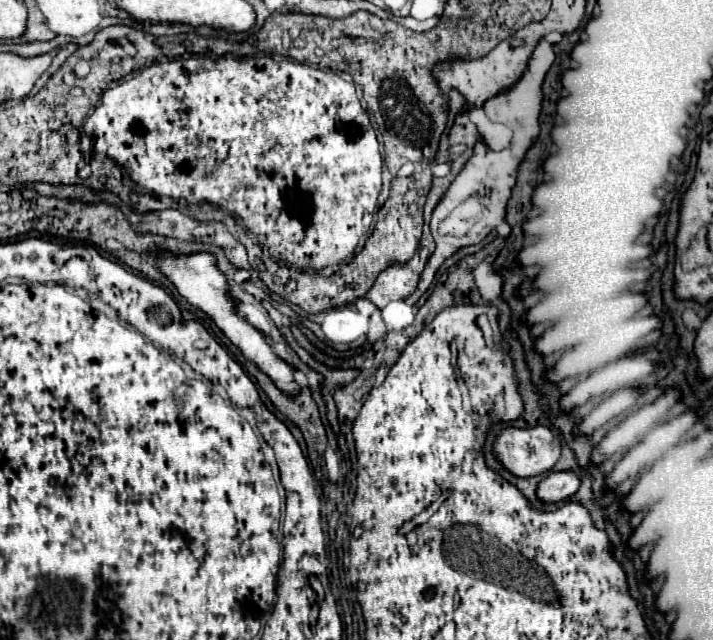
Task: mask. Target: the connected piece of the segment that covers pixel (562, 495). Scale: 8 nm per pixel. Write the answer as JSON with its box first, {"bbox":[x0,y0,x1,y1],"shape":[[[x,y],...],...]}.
{"bbox":[537,471,581,503],"shape":[[[553,471],[539,483],[537,497],[545,503],[557,503],[575,495],[579,485],[581,477],[575,471]]]}

